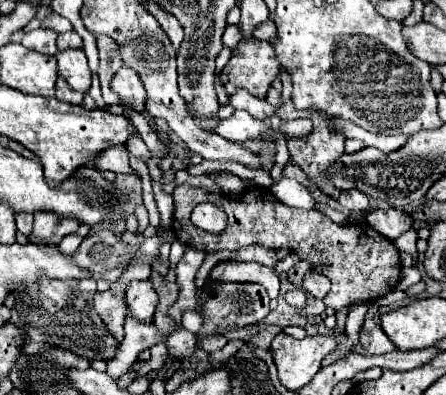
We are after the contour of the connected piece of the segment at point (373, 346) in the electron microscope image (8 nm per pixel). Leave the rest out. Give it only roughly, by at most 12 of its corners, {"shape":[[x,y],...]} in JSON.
{"shape":[[369,312],[351,352],[381,356],[395,344]]}

